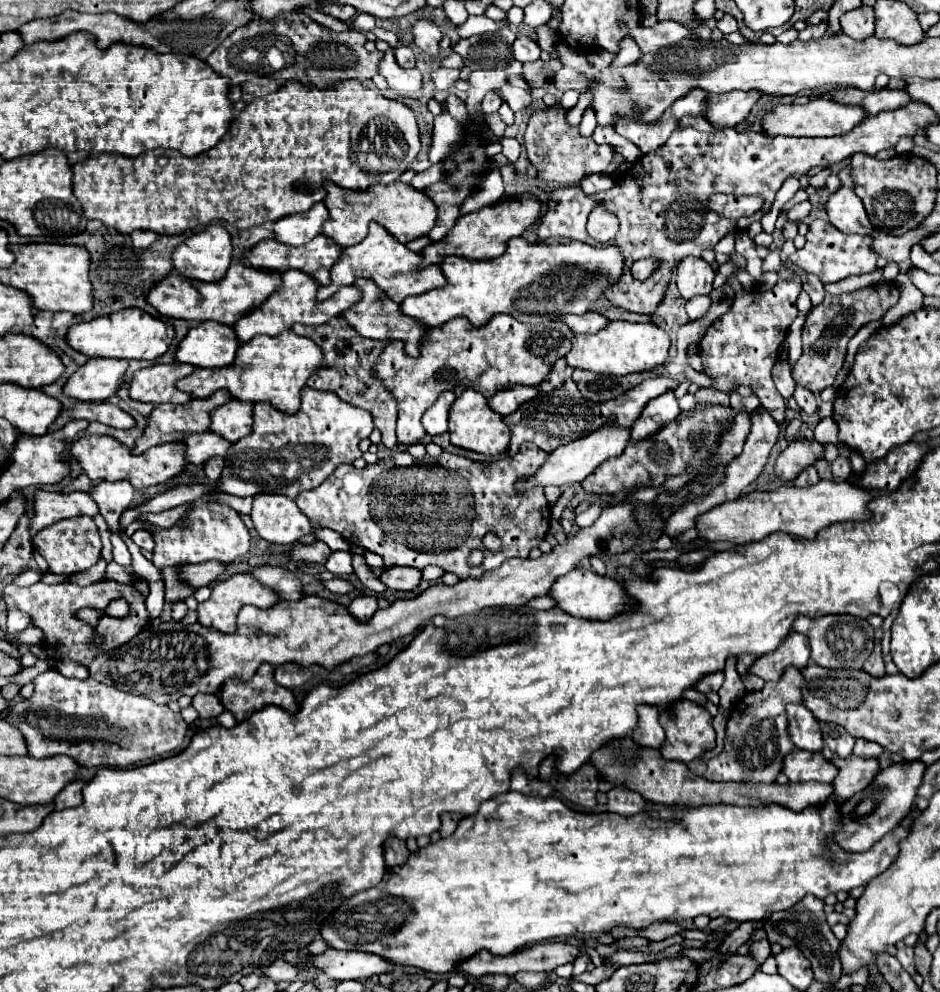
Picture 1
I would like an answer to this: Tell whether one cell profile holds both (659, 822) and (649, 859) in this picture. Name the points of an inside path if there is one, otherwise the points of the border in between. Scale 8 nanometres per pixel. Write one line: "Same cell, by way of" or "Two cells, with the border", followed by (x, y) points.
Same cell, by way of (662, 842)

